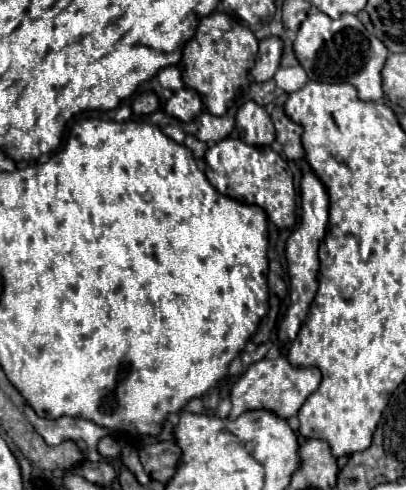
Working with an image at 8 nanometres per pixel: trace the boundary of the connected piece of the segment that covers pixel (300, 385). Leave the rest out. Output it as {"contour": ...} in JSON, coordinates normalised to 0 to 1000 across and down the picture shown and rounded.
{"contour":[[[682,724],[677,733],[643,733],[623,741],[574,786],[569,794],[574,835],[564,843],[564,855],[579,855],[618,835],[663,835],[687,851],[712,855],[732,847],[746,818],[786,790],[786,782],[791,782],[791,761],[781,749],[751,749],[751,753],[722,749],[702,724]]]}

